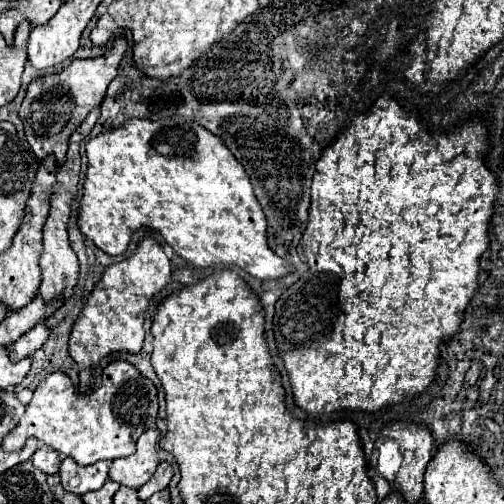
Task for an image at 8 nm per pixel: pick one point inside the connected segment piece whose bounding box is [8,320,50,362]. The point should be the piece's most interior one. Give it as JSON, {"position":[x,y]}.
{"position":[26,345]}

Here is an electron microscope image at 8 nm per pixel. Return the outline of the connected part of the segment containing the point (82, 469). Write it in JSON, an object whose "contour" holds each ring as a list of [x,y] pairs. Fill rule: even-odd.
{"contour":[[[64,458],[60,466],[60,484],[66,492],[86,494],[90,490],[102,488],[108,478],[108,462],[96,462],[92,466],[78,466],[72,458]]]}

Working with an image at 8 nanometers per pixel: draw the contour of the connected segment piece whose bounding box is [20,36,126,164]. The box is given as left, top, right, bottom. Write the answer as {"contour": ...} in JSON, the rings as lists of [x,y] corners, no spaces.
{"contour":[[[120,36],[116,38],[112,50],[104,52],[102,56],[88,60],[72,60],[72,64],[66,66],[64,70],[44,74],[30,82],[26,90],[26,98],[20,106],[20,120],[24,124],[26,140],[32,152],[38,156],[38,160],[46,158],[48,154],[56,156],[58,164],[66,160],[70,134],[82,124],[82,120],[92,108],[102,104],[106,96],[106,88],[116,76],[124,52],[126,52],[126,38]]]}

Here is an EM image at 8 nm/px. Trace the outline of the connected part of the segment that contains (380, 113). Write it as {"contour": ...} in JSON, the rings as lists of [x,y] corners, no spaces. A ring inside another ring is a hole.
{"contour":[[[380,96],[366,114],[352,114],[350,126],[334,140],[332,146],[324,150],[312,178],[308,228],[298,246],[302,260],[308,264],[308,272],[278,298],[274,314],[276,344],[290,374],[298,408],[312,416],[330,414],[336,410],[380,410],[382,406],[412,398],[432,384],[438,364],[438,346],[442,340],[448,340],[460,330],[464,308],[478,288],[478,258],[488,246],[488,226],[494,208],[494,196],[498,194],[498,182],[494,174],[486,170],[486,164],[482,164],[482,148],[486,148],[482,132],[486,132],[486,128],[482,128],[482,120],[474,120],[474,124],[462,124],[462,128],[454,128],[444,136],[420,130],[418,120],[410,116],[394,98]]]}

